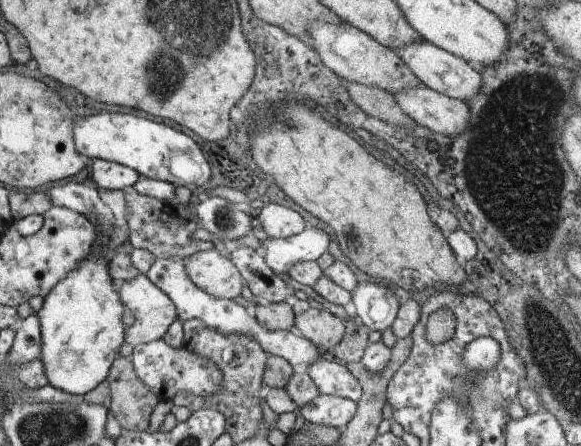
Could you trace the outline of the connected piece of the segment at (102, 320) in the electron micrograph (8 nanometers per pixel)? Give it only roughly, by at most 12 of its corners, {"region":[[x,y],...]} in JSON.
{"region":[[92,224],[90,255],[37,312],[49,386],[80,396],[109,377],[124,305]]}

